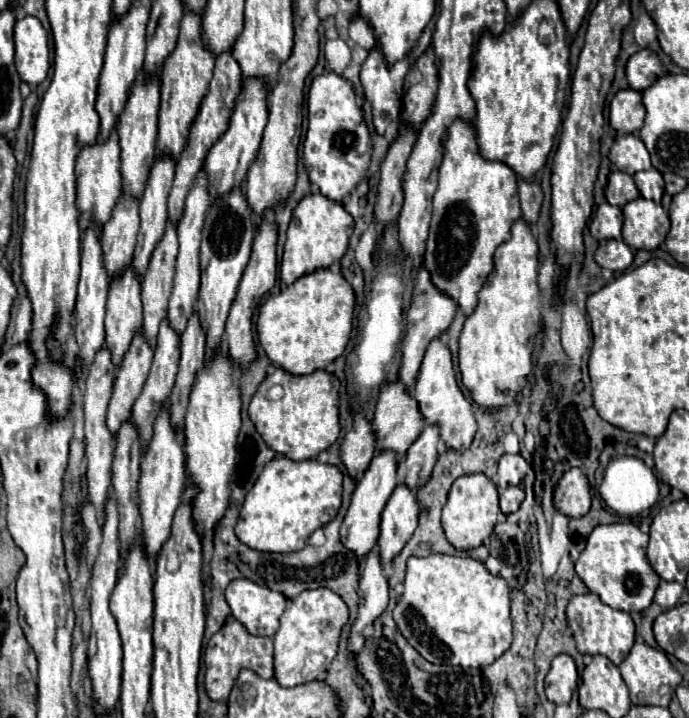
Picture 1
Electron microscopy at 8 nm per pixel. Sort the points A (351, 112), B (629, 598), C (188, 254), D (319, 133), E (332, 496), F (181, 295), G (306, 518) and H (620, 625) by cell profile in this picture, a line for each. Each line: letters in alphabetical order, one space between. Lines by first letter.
A D
B
C F
E G
H

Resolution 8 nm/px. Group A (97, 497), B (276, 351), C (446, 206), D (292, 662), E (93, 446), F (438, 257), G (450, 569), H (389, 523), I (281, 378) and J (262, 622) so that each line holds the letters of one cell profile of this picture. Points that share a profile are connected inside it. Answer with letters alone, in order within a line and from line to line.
A E
B
C F
D
G
H
I
J

